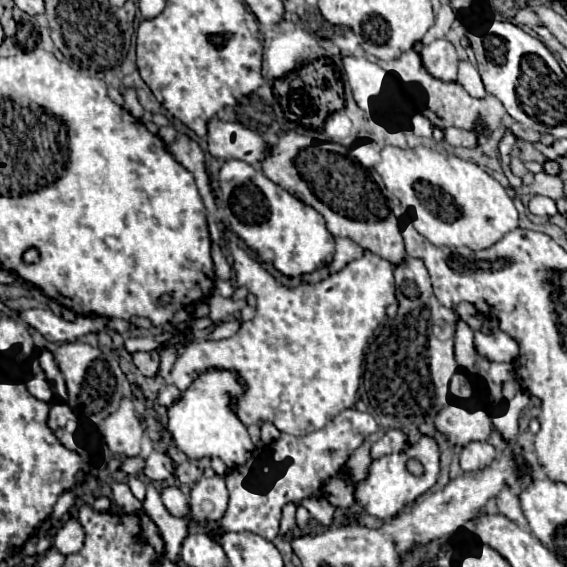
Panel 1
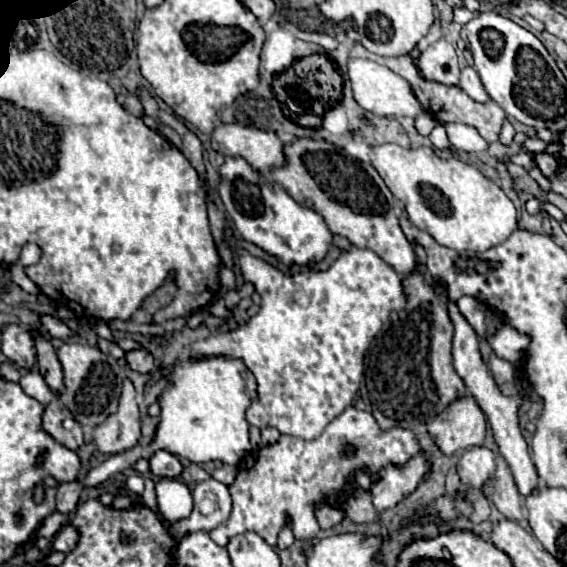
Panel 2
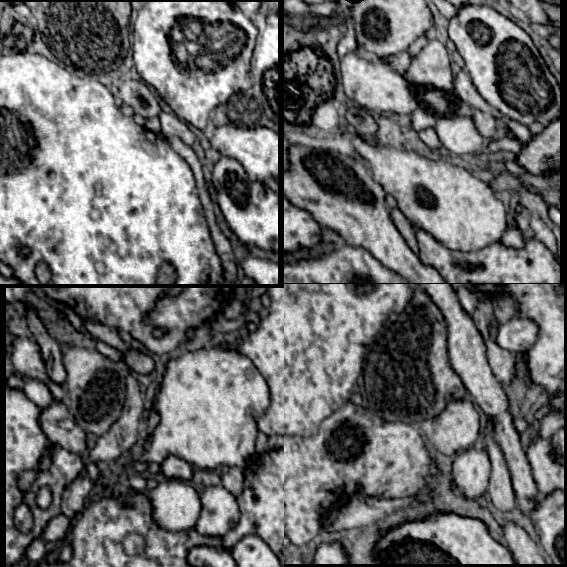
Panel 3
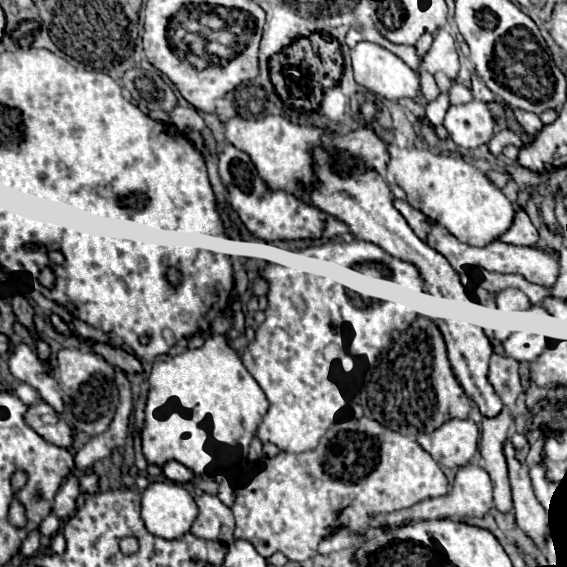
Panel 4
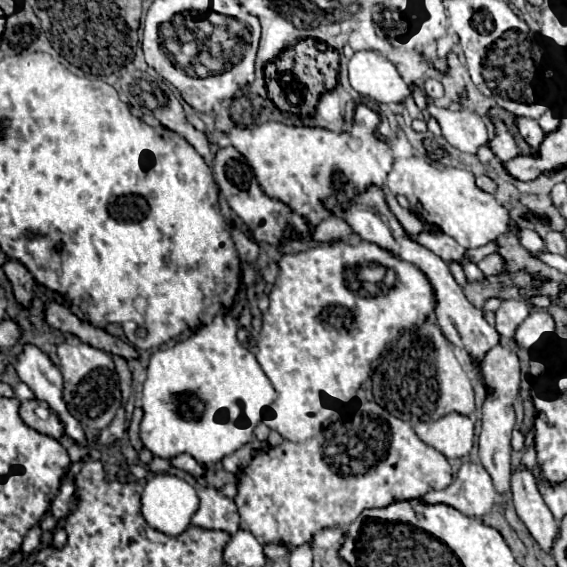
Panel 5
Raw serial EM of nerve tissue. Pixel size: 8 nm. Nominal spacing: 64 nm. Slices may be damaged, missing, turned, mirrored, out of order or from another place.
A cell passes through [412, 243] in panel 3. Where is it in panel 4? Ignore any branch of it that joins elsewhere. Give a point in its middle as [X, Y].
[420, 226]

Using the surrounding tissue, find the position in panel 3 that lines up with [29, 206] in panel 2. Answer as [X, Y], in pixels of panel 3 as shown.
[23, 207]

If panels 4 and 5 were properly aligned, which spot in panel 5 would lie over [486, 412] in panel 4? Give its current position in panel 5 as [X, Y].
[488, 403]

